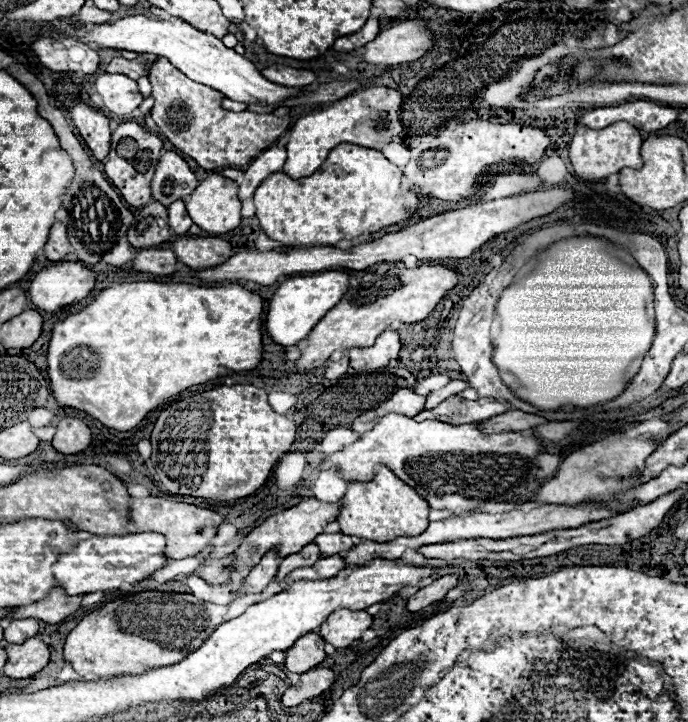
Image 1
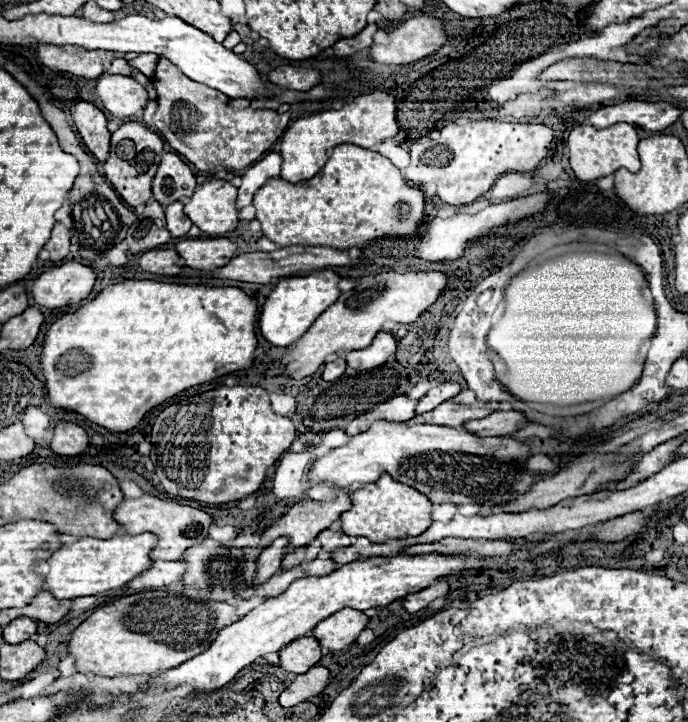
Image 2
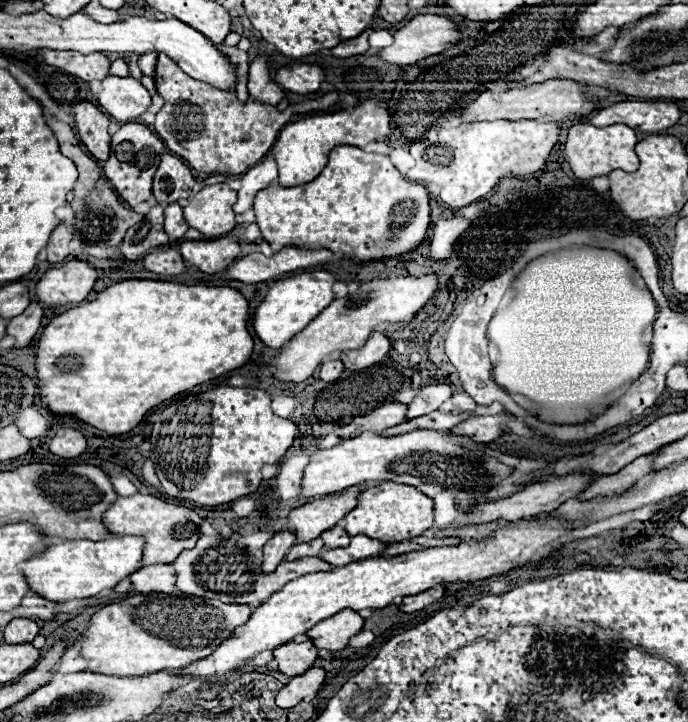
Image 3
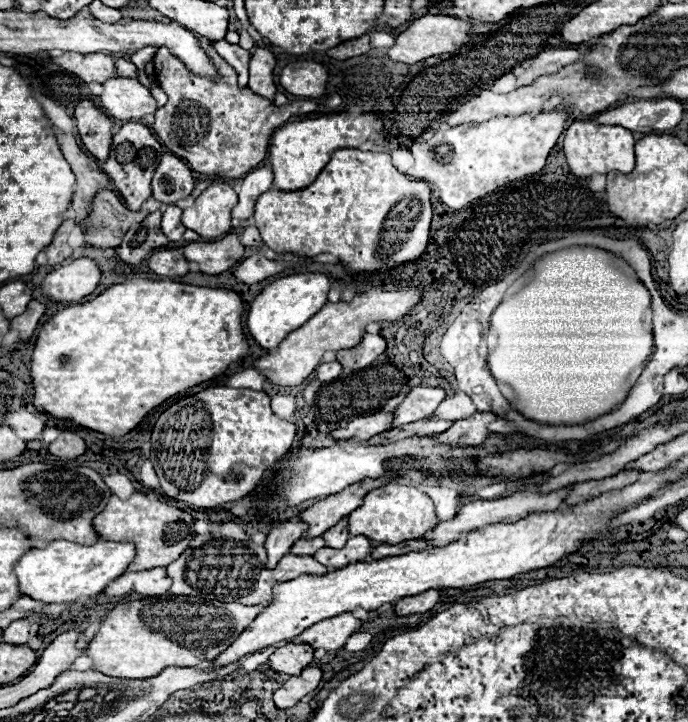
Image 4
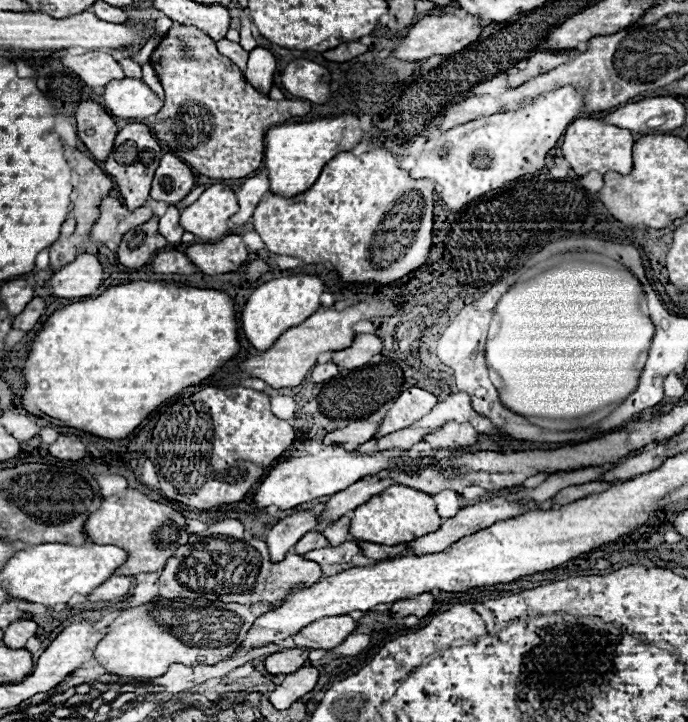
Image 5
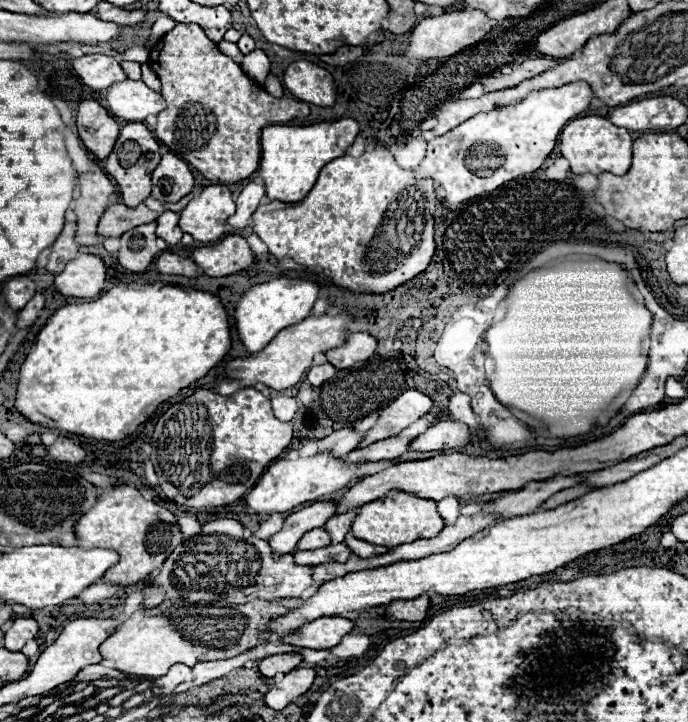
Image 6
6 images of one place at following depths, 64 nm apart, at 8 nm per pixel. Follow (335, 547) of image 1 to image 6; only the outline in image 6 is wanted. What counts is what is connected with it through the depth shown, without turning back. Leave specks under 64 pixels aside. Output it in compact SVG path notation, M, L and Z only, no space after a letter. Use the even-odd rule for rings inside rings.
M346 512L346 514L338 514L332 520L328 520L328 524L324 524L324 530L330 534L332 544L340 544L344 542L344 536L350 532L352 520L354 520L354 512Z

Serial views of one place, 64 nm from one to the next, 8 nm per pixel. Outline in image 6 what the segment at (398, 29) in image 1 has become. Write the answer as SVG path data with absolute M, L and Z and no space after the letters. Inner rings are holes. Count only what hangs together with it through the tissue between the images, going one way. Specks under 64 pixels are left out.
M462 10L462 12L450 12L442 16L430 16L420 20L412 32L410 32L410 42L404 50L402 56L408 58L444 58L444 56L454 56L462 52L466 46L472 46L484 38L492 30L494 22L480 10Z

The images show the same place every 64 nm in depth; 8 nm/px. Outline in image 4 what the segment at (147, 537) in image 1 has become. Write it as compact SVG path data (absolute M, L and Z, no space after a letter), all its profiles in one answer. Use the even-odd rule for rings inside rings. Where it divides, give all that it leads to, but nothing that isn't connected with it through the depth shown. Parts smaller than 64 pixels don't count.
M54 540L26 552L16 564L16 576L22 594L34 600L46 604L74 602L76 598L98 596L110 582L128 572L128 564L132 564L134 556L136 548L132 542L100 540L96 544L76 544L68 540Z

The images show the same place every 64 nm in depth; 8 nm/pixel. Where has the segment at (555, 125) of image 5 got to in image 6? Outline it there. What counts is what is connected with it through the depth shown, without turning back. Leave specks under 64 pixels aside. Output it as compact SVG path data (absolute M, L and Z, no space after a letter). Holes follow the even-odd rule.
M572 82L572 84L564 84L560 88L546 88L546 90L532 92L520 104L502 106L502 108L492 110L490 114L478 114L478 116L462 122L448 134L430 140L428 144L432 144L432 148L426 150L426 156L420 162L420 166L414 170L414 174L418 178L438 180L444 190L444 200L452 206L458 206L474 196L492 192L494 188L498 188L514 178L536 172L544 164L546 156L554 150L556 136L562 132L562 128L572 118L576 118L580 112L584 112L590 106L590 100L592 100L592 88L586 82Z

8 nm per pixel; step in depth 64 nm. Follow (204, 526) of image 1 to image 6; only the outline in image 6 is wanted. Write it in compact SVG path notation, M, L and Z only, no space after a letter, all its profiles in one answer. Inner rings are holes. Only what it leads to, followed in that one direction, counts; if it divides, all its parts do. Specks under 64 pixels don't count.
M126 484L102 494L92 510L88 510L76 524L76 538L82 548L114 548L120 552L120 562L112 566L102 582L134 584L158 570L172 550L184 542L176 516L164 506L146 500L140 490Z

